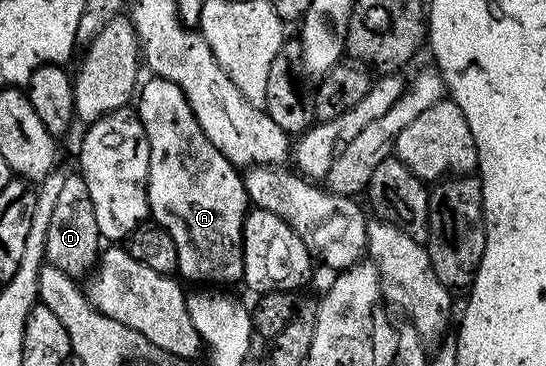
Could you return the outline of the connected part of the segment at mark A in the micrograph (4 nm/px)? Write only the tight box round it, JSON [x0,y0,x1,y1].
[135,76,251,284]

